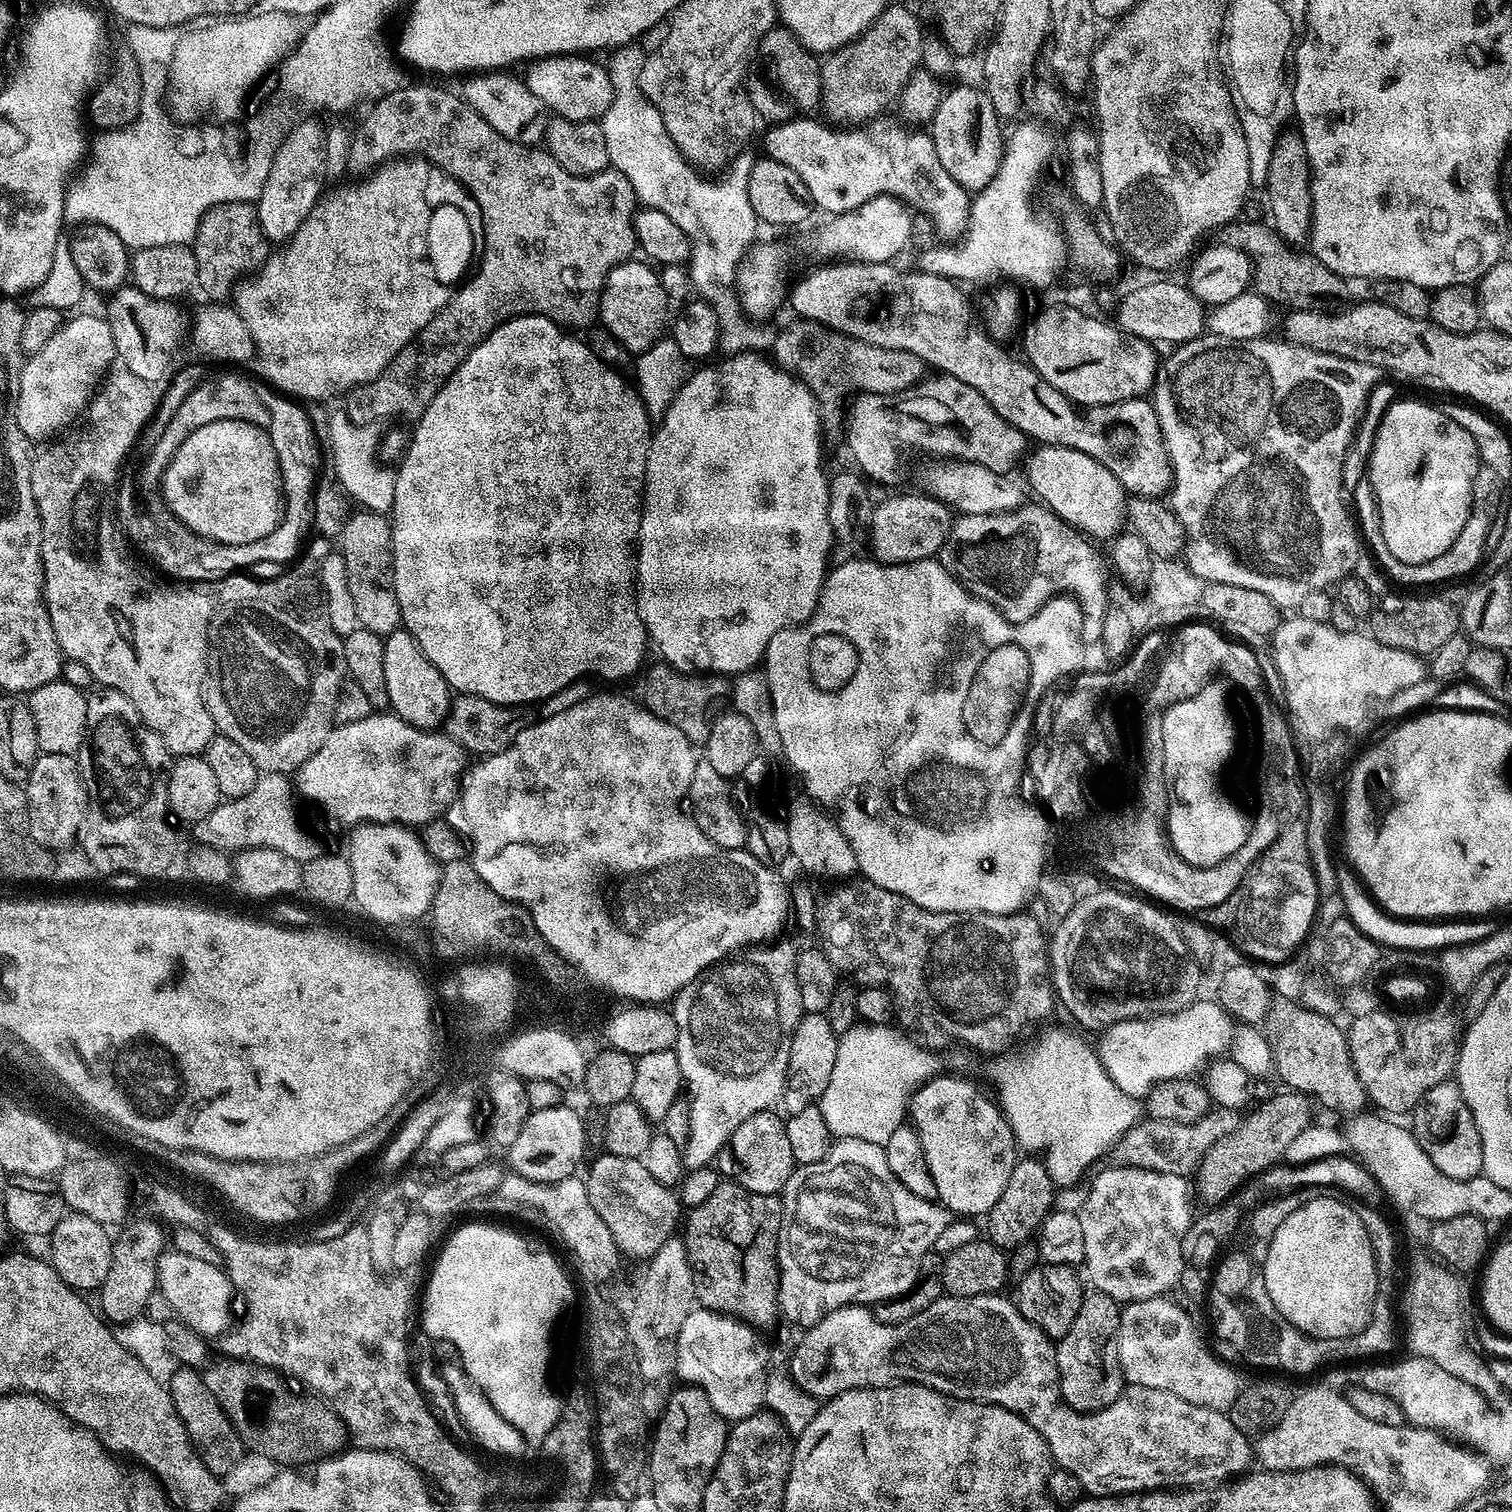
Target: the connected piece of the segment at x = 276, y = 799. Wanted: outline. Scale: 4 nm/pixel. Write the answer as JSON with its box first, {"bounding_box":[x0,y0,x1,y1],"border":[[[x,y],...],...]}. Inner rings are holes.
{"bounding_box":[191,773,321,862],"border":[[[282,773],[257,775],[254,790],[242,798],[225,799],[206,818],[191,825],[196,844],[205,844],[225,854],[244,852],[247,848],[269,848],[286,854],[286,858],[303,862],[321,855],[320,844],[300,825],[296,804],[292,801],[294,784]]]}

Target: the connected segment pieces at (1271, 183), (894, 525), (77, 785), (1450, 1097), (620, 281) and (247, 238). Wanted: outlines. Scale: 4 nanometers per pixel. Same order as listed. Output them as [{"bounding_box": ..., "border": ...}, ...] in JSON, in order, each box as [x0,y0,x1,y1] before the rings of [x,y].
[{"bounding_box":[1266,131,1310,246],"border":[[[1281,131],[1274,142],[1266,170],[1266,191],[1268,208],[1272,211],[1271,227],[1276,229],[1287,244],[1300,246],[1310,236],[1310,173],[1303,136],[1299,131],[1288,131]]]},{"bounding_box":[870,491,954,564],"border":[[[923,491],[904,492],[901,496],[888,496],[872,509],[870,525],[871,555],[882,564],[909,564],[933,559],[946,542],[946,534],[954,519],[948,505]]]},{"bounding_box":[26,754,90,854],"border":[[[66,754],[37,755],[26,781],[26,791],[30,810],[30,834],[34,842],[44,848],[51,848],[56,854],[60,854],[63,848],[68,848],[71,844],[73,847],[90,807],[90,788],[80,773],[77,757]]]},{"bounding_box":[1410,1082,1484,1178],"border":[[[1445,1082],[1431,1088],[1415,1106],[1411,1113],[1410,1127],[1418,1146],[1426,1150],[1430,1162],[1446,1174],[1446,1178],[1474,1178],[1484,1171],[1482,1158],[1482,1138],[1478,1134],[1478,1126],[1474,1126],[1474,1114],[1470,1114],[1470,1106],[1466,1106],[1466,1098],[1462,1098],[1460,1085]]]},{"bounding_box":[599,259,670,354],"border":[[[639,259],[626,260],[610,270],[600,295],[599,323],[610,334],[614,334],[616,341],[629,354],[639,354],[654,346],[665,335],[664,323],[668,324],[670,320],[668,292],[660,285],[660,276],[655,272],[657,269],[651,263]]]},{"bounding_box":[192,203,272,302],"border":[[[224,203],[212,207],[199,220],[192,243],[198,268],[196,285],[209,301],[222,302],[231,297],[240,277],[257,271],[272,252],[271,241],[264,236],[255,205]]]}]

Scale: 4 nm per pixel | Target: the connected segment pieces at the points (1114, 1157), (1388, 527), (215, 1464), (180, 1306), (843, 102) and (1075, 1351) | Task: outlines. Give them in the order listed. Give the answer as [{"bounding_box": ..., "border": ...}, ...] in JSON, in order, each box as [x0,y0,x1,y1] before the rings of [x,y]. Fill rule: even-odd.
[{"bounding_box":[1106,1107,1242,1177],"border":[[[1213,1107],[1198,1122],[1183,1124],[1182,1122],[1162,1122],[1161,1120],[1141,1119],[1106,1153],[1106,1160],[1113,1168],[1141,1168],[1154,1170],[1162,1174],[1178,1174],[1191,1177],[1199,1168],[1206,1150],[1218,1142],[1218,1138],[1226,1138],[1240,1125],[1242,1116],[1237,1109]]]},{"bounding_box":[1366,400,1482,564],"border":[[[1396,400],[1385,410],[1384,417],[1381,418],[1380,425],[1376,428],[1376,441],[1372,444],[1372,461],[1368,464],[1366,476],[1372,482],[1372,489],[1378,502],[1378,510],[1382,518],[1382,538],[1386,538],[1386,550],[1390,550],[1390,554],[1394,554],[1394,558],[1398,558],[1398,562],[1429,564],[1442,554],[1446,554],[1446,550],[1450,550],[1450,546],[1454,546],[1454,538],[1458,538],[1458,534],[1462,534],[1462,526],[1466,526],[1466,518],[1472,509],[1474,474],[1480,467],[1482,467],[1480,455],[1476,449],[1474,438],[1470,438],[1470,434],[1466,434],[1466,430],[1462,430],[1462,426],[1458,426],[1458,422],[1446,418],[1443,407],[1435,408],[1434,405],[1423,404],[1420,400]]]},{"bounding_box":[166,1366,278,1481],"border":[[[180,1366],[174,1371],[170,1382],[166,1387],[174,1402],[175,1412],[182,1418],[183,1425],[186,1426],[187,1436],[195,1448],[203,1465],[211,1473],[228,1480],[247,1481],[251,1477],[268,1477],[274,1475],[278,1470],[278,1465],[270,1458],[257,1452],[246,1452],[246,1446],[241,1443],[240,1437],[236,1434],[235,1428],[229,1422],[228,1416],[221,1407],[215,1404],[214,1394],[206,1386],[203,1375],[192,1366]],[[208,1406],[214,1413],[216,1422],[208,1422]]]},{"bounding_box":[156,1250,234,1338],"border":[[[166,1250],[160,1255],[160,1261],[156,1263],[156,1282],[158,1290],[166,1294],[166,1302],[170,1302],[175,1319],[188,1324],[184,1326],[195,1332],[197,1336],[220,1338],[229,1331],[233,1323],[234,1289],[227,1271],[221,1265],[210,1265],[201,1259],[190,1258],[187,1254]]]},{"bounding_box":[820,2,919,122],"border":[[[898,2],[889,3],[892,20],[878,22],[874,26],[874,44],[878,46],[849,46],[844,44],[835,52],[827,53],[820,65],[820,94],[822,108],[829,121],[842,118],[850,122],[850,114],[858,114],[858,121],[866,122],[866,114],[874,110],[883,113],[887,104],[897,99],[910,79],[919,51],[919,32],[917,32],[912,8],[903,8]]]},{"bounding_box":[1056,1291,1126,1412],"border":[[[1085,1291],[1070,1330],[1056,1344],[1056,1361],[1062,1398],[1079,1412],[1097,1412],[1124,1393],[1126,1381],[1118,1358],[1121,1305],[1110,1294]]]}]

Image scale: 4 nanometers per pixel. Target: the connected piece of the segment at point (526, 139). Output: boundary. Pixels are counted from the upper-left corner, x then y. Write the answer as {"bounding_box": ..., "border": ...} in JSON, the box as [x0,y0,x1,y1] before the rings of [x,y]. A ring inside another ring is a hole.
{"bounding_box":[462,70,549,145],"border":[[[488,70],[483,74],[469,75],[462,89],[464,101],[486,122],[490,122],[500,136],[516,140],[519,144],[539,145],[548,129],[549,110],[539,98],[530,94],[527,84],[519,75],[511,76],[510,73],[508,70]]]}

